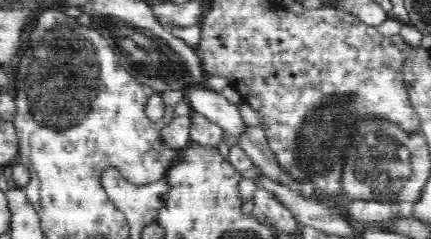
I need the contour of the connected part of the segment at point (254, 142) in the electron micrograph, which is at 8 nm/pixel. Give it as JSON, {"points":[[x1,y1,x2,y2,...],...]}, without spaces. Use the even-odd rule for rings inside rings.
{"points":[[247,126,247,130,237,137,237,146,244,150,254,162,254,166,261,169,261,174,283,185,295,185,300,188,301,182,293,180,277,164,275,155,270,151,264,131,260,127]]}

